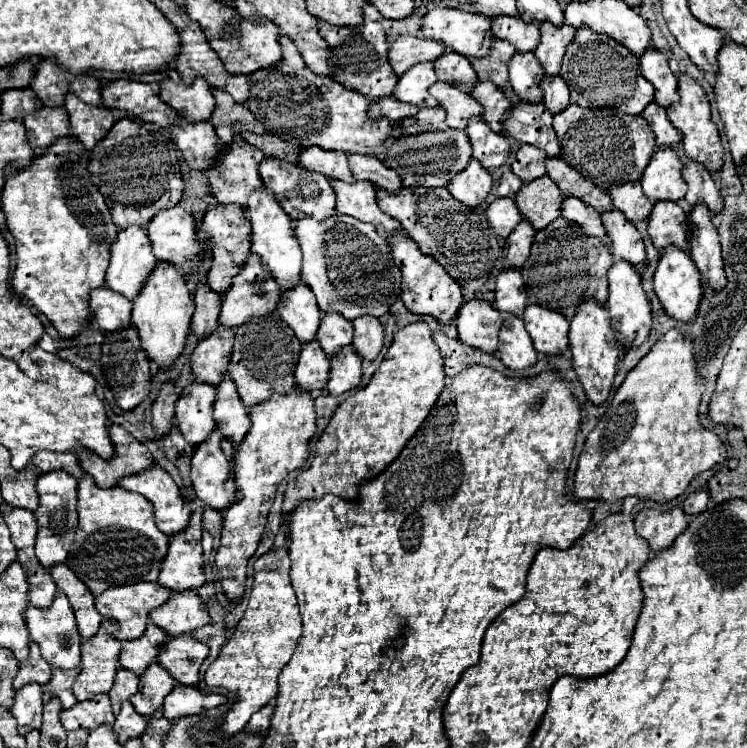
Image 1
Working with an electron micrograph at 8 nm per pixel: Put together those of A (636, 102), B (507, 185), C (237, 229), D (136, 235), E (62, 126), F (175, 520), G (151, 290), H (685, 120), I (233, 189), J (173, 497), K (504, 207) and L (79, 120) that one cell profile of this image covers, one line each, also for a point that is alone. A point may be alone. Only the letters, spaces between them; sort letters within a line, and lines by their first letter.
A
B
C
D
E
F J
G
H
I
K
L

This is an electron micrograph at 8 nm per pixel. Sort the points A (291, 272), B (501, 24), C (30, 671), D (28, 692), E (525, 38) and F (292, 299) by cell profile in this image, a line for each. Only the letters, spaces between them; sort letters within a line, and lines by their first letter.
A
B E
C
D
F

